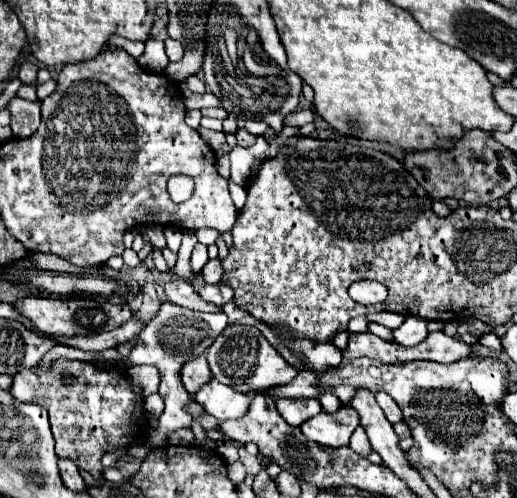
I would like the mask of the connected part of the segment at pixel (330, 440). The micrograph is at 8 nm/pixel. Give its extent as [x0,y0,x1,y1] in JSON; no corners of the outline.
[302,405,360,447]

